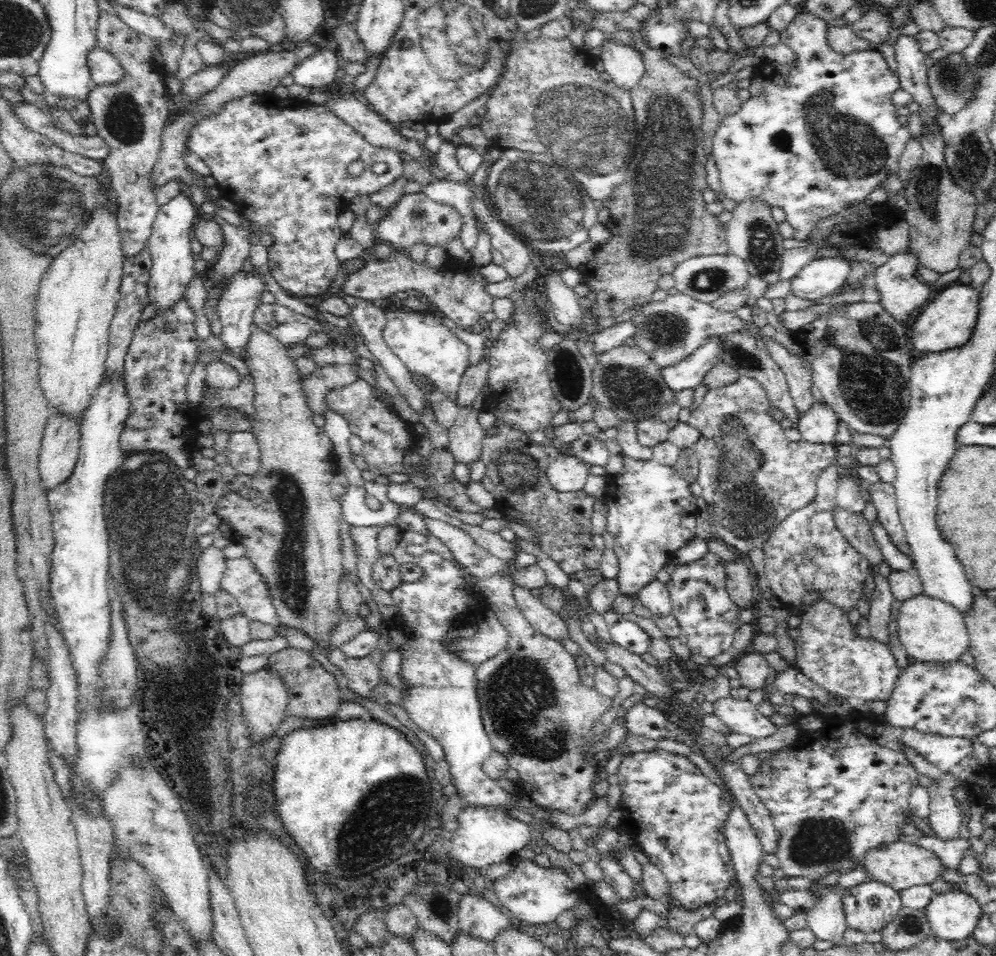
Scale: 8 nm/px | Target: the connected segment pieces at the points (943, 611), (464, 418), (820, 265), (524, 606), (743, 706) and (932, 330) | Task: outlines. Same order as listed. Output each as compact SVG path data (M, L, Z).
M915 595L902 602L894 619L898 622L900 643L914 662L955 662L969 650L970 637L964 615L943 600Z
M472 405L460 407L454 426L449 429L449 447L456 462L468 464L480 458L481 442L486 438L478 423L479 410Z
M842 255L818 258L806 264L790 280L792 283L790 293L805 302L818 300L840 289L850 272L850 262Z
M514 584L512 592L522 615L537 633L560 642L569 638L569 629L562 616L546 607L538 596L517 584Z
M729 695L713 704L714 714L733 732L746 734L754 740L768 738L779 727L769 717L762 715L749 700L736 700Z
M955 282L936 291L932 298L914 314L908 339L918 352L938 353L966 344L974 332L979 315L979 288Z

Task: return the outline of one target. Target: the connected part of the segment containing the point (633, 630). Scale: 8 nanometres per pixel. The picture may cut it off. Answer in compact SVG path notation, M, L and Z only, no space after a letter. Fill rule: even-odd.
M621 618L615 624L608 626L610 637L614 644L622 646L636 655L649 652L651 638L640 626Z

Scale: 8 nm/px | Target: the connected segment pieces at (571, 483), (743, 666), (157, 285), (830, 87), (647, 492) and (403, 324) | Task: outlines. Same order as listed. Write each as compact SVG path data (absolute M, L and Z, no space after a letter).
M559 454L545 472L556 492L578 492L584 488L588 478L588 466L574 455Z
M745 652L732 664L738 671L742 687L755 691L763 689L771 668L762 655L752 652Z
M186 188L185 192L182 189L172 201L159 208L151 228L148 244L152 261L149 277L149 304L154 306L155 314L162 314L162 312L170 310L170 306L180 302L184 298L187 285L195 275L194 261L196 256L191 247L191 238L194 230L192 226L194 226L197 216L196 207L191 196L189 198L186 196Z
M801 9L796 18L781 32L780 42L794 51L794 62L776 63L776 61L764 58L759 65L754 66L749 85L750 98L740 105L740 110L722 117L713 138L712 154L714 154L714 161L719 171L719 182L725 197L733 200L737 205L754 199L762 203L766 201L766 205L772 210L781 209L784 212L785 221L793 228L794 240L807 240L808 234L816 229L821 221L834 217L856 204L865 203L870 193L883 186L890 176L898 176L900 157L903 156L903 151L909 139L912 138L908 125L904 126L898 120L895 105L892 103L892 94L901 87L899 75L892 72L886 58L876 48L860 50L847 55L837 53L827 43L828 27L829 24L825 20Z
M623 455L625 471L623 474L612 476L604 496L608 506L606 528L614 540L613 550L619 561L619 572L617 581L619 594L634 596L650 582L656 580L656 574L660 572L665 561L686 544L687 540L695 537L697 515L700 510L696 506L696 497L692 495L688 486L690 483L674 470L672 466L664 466L650 460L636 460L630 456Z
M397 309L396 311L388 311L386 313L386 324L384 325L382 334L390 350L407 366L410 373L416 373L429 378L428 380L442 394L455 402L462 376L469 365L469 350L466 343L458 339L458 336L442 323L442 316L440 314L421 314L418 310L399 311Z

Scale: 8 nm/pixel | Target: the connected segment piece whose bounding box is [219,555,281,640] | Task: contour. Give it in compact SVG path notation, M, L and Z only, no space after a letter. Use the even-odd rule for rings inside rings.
M243 555L240 558L226 559L226 566L223 577L220 579L219 589L226 590L242 607L242 614L249 620L249 634L254 640L273 640L276 628L281 624L276 607L270 598L268 585L264 582L264 577L258 573L254 563Z

